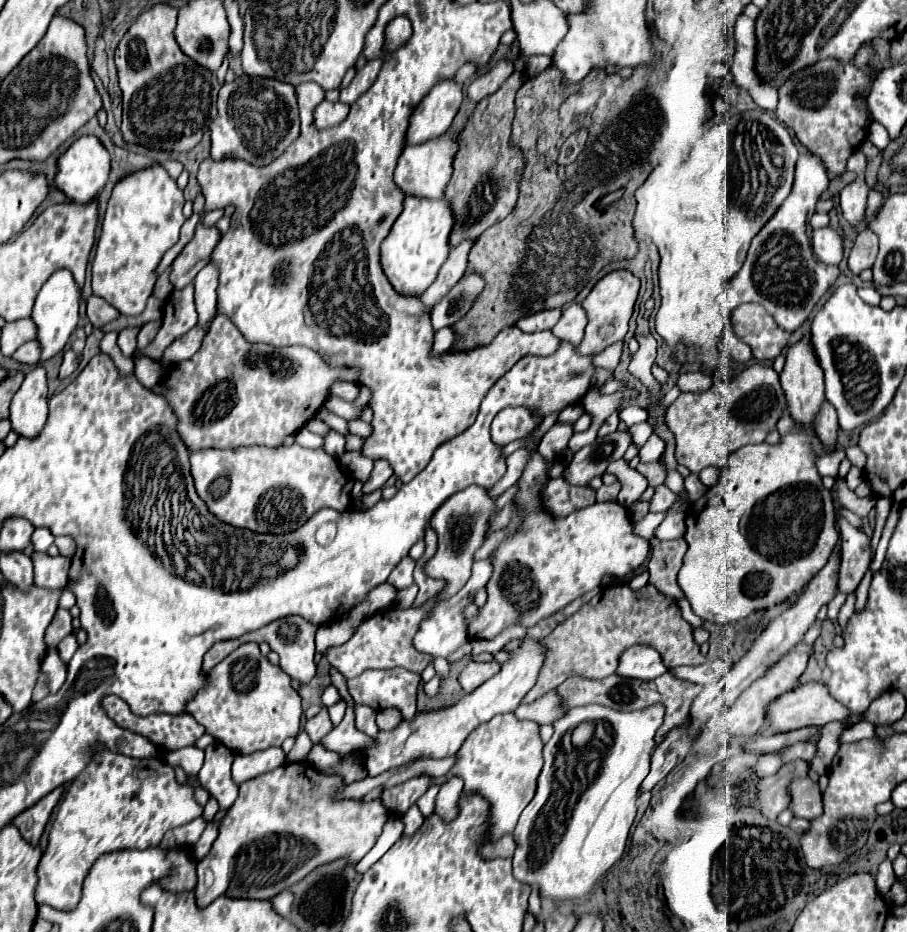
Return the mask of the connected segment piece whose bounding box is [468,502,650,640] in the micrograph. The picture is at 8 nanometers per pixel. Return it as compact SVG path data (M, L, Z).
M596 502L592 506L580 508L564 520L548 520L544 512L532 516L532 524L528 524L528 532L524 536L512 536L512 540L498 546L494 552L496 572L488 582L488 602L482 606L480 616L476 620L468 620L470 638L494 638L508 626L522 624L524 628L536 626L542 618L548 618L568 606L574 598L594 590L600 586L604 576L624 578L628 572L638 570L646 560L650 546L644 538L634 534L634 524L628 516L628 510L618 502Z

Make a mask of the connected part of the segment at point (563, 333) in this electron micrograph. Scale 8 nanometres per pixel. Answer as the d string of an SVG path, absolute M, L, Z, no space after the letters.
M572 302L564 312L562 318L558 320L558 324L552 328L552 332L556 334L556 338L560 340L572 340L574 344L580 344L584 338L584 328L586 328L586 312L582 308L582 304Z

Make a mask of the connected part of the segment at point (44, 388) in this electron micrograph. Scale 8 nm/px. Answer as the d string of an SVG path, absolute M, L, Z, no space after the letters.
M36 364L30 370L14 394L10 406L10 420L12 430L20 436L38 436L46 424L48 416L48 382L46 382L46 368Z

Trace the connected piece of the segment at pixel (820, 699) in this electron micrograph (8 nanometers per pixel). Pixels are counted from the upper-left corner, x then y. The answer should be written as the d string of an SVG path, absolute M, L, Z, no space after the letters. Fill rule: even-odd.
M810 682L794 690L788 690L776 700L772 700L766 708L766 722L772 728L772 732L790 732L804 726L824 726L832 720L846 720L848 716L850 716L848 708L834 700L822 682Z

